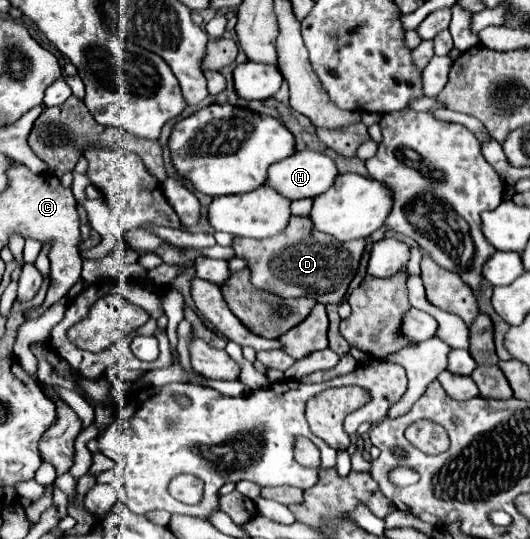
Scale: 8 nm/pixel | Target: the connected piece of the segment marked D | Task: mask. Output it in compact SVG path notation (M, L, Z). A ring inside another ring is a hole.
M291 216L289 226L279 234L263 240L235 238L235 254L245 258L251 270L251 282L255 288L277 294L281 298L309 296L321 304L341 304L345 292L357 274L365 240L337 242L329 234L317 232L309 216Z

